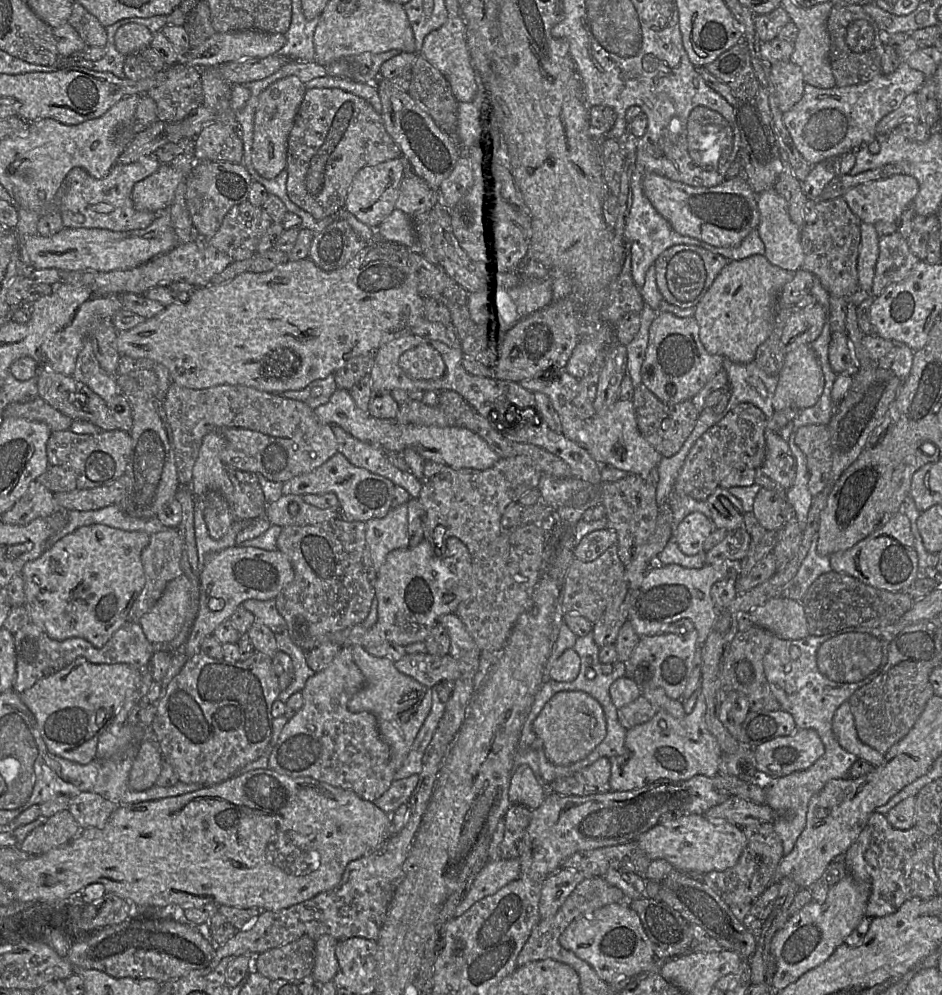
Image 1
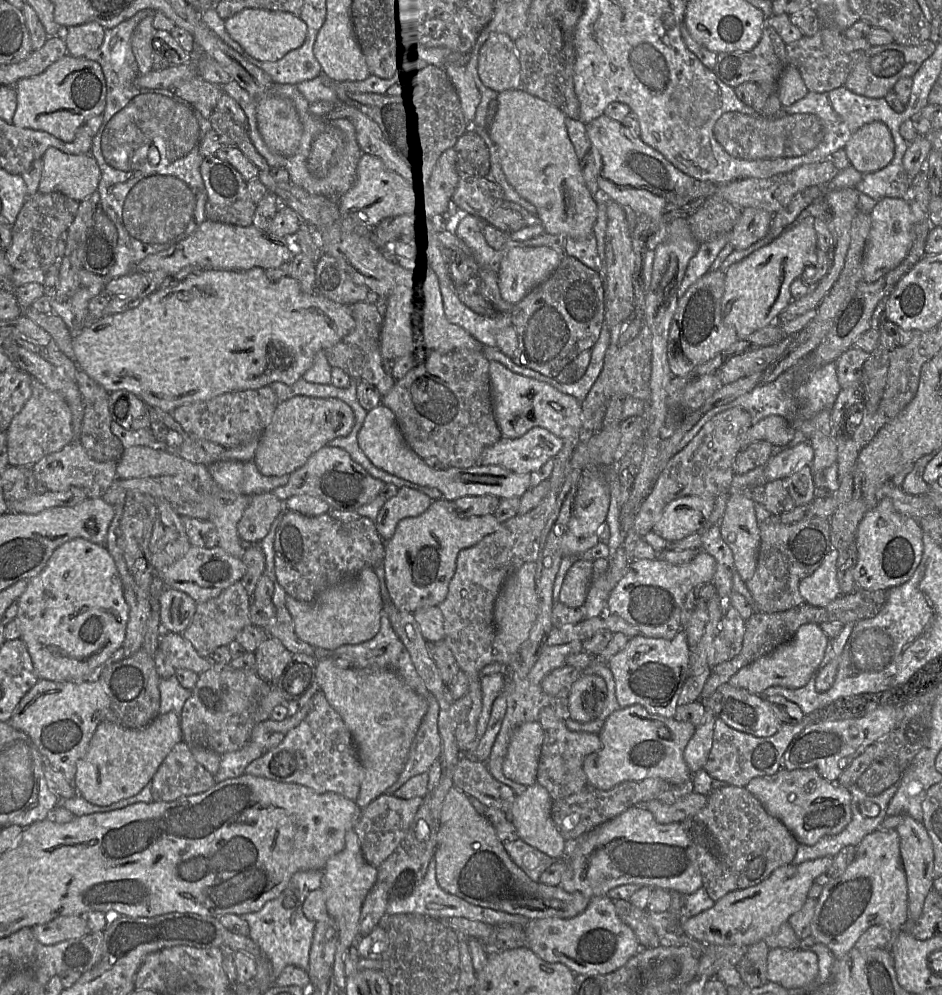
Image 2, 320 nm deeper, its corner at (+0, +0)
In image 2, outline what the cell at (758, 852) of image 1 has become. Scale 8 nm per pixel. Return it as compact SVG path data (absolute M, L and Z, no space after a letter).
M725 785L711 791L707 795L705 807L680 823L695 847L703 887L715 902L729 892L759 884L777 868L792 863L799 846L787 827L769 815L760 801L745 787Z

